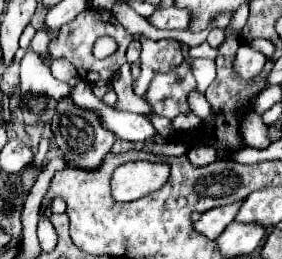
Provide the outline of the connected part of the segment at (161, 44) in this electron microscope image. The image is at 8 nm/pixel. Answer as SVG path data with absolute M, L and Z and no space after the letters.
M140 38L142 42L142 56L140 56L140 78L134 82L134 92L138 96L148 92L150 82L156 74L170 72L170 68L176 68L184 62L184 50L182 42L175 39L161 39L158 42Z

